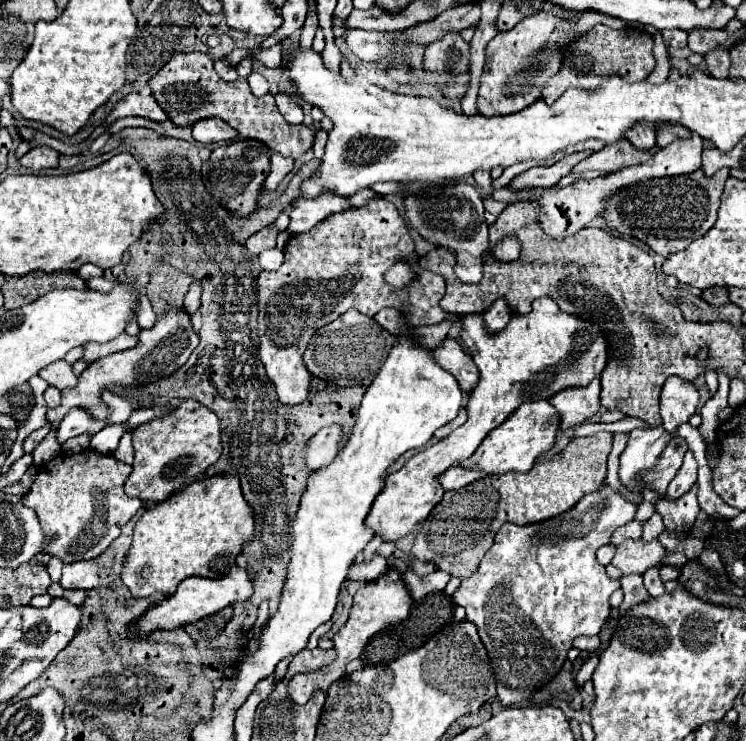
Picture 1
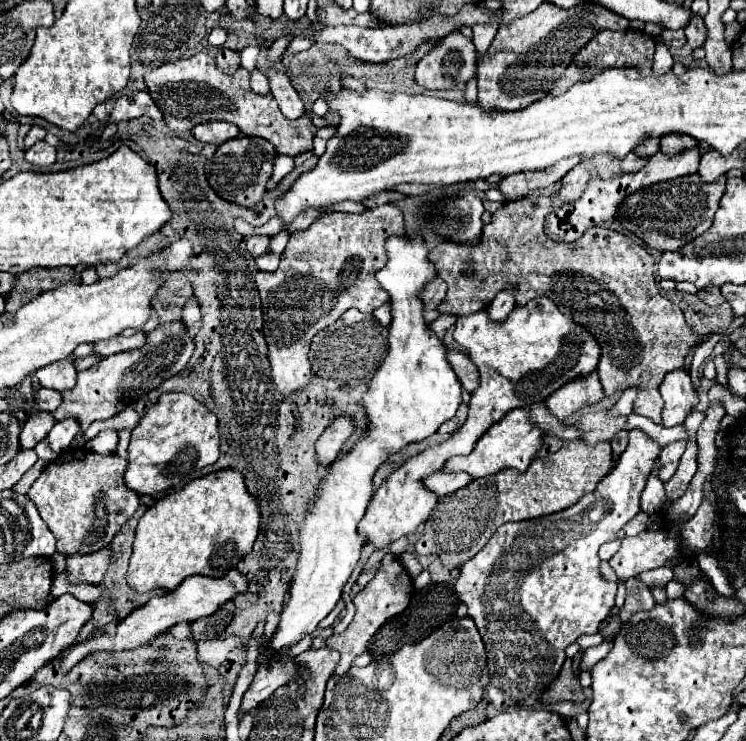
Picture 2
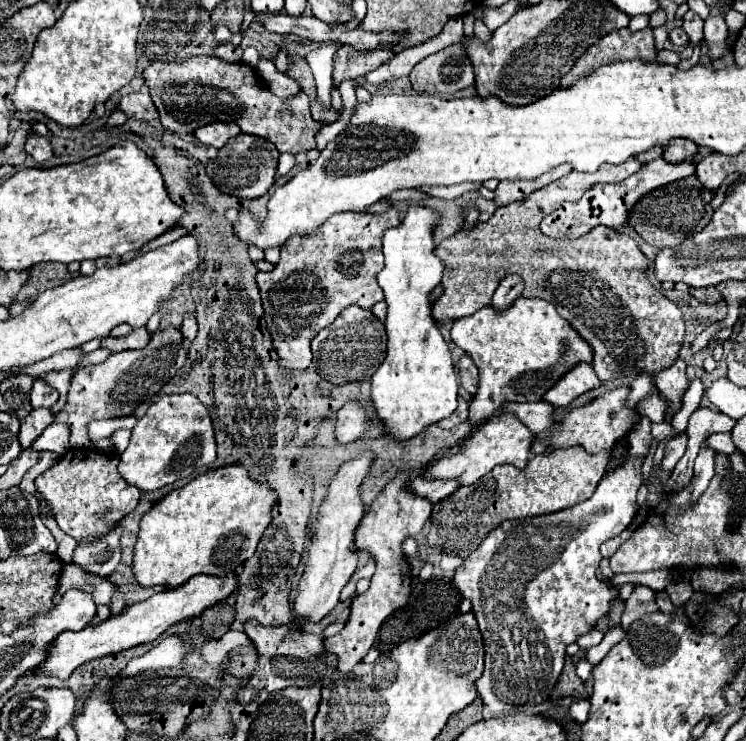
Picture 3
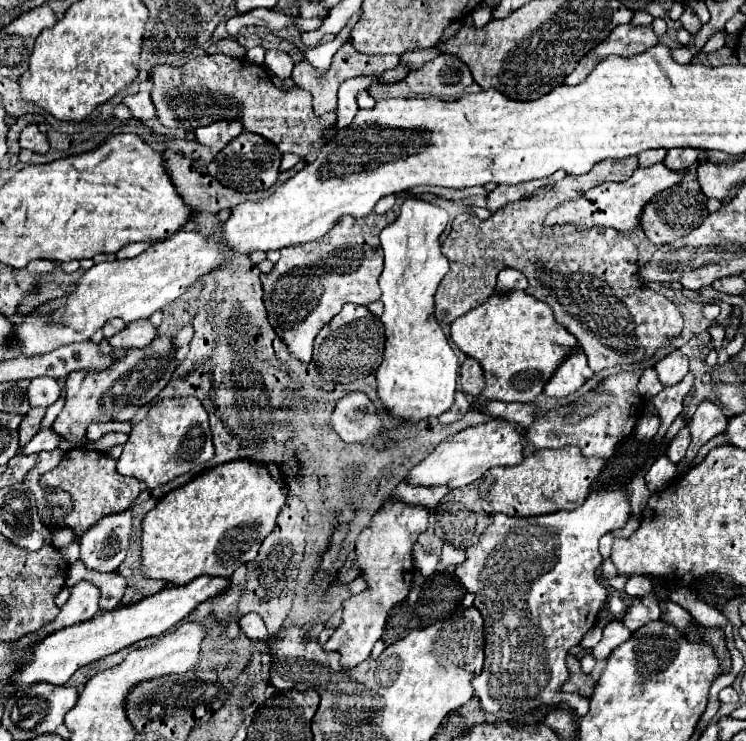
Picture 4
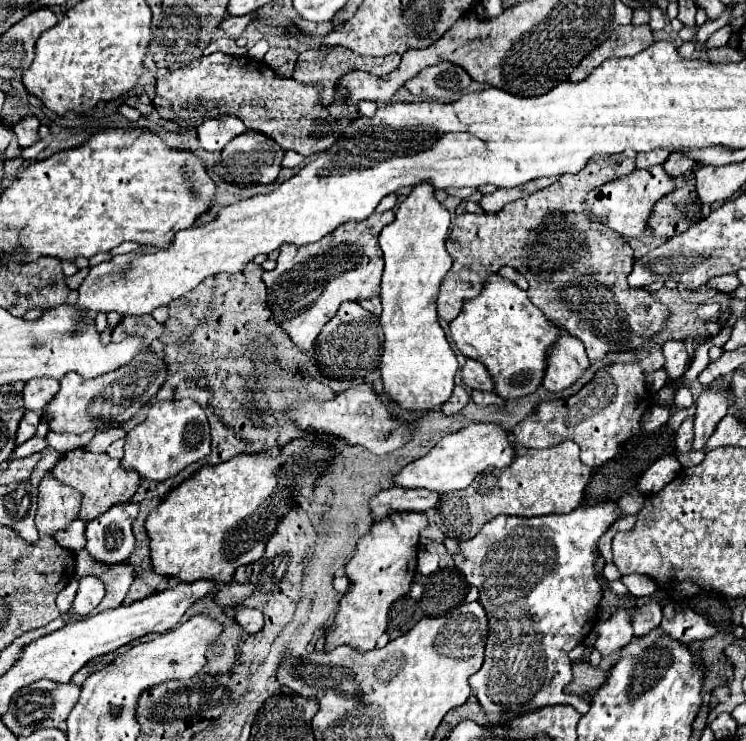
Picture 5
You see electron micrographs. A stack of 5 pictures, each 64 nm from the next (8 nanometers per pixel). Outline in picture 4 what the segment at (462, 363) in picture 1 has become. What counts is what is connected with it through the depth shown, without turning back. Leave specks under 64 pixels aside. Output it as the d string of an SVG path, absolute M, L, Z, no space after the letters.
M474 358L464 360L464 364L460 368L460 384L462 384L462 390L472 396L478 396L484 390L484 384L486 384L484 370Z

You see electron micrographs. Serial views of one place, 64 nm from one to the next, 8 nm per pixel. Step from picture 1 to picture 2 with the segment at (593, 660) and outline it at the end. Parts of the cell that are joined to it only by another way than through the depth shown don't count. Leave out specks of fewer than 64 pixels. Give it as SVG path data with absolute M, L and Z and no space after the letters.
M606 640L604 644L598 644L598 646L592 646L592 648L584 650L584 654L582 654L582 664L580 664L580 666L582 666L584 670L590 670L596 662L600 662L600 660L610 652L612 642L614 642L614 640Z

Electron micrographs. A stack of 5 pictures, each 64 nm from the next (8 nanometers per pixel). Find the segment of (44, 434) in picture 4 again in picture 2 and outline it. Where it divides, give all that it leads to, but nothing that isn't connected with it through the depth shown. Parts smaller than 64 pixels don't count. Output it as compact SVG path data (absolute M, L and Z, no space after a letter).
M66 418L62 422L56 422L44 440L56 454L62 454L64 450L70 448L70 442L76 436L76 432L78 432L78 422L74 418Z

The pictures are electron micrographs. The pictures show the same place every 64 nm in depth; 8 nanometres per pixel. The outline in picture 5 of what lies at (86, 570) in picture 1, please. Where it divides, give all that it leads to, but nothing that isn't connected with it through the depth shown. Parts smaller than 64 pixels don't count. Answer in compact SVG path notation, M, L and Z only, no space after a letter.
M138 502L116 504L86 524L86 550L94 560L104 564L118 564L132 554L132 524L138 516L138 510Z

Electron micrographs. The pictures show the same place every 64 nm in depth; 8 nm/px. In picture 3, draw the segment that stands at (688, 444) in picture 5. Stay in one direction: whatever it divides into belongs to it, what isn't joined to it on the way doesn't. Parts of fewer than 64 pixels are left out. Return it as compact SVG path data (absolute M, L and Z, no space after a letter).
M684 432L668 442L666 454L664 454L664 460L662 460L662 466L664 466L664 468L668 468L668 470L674 468L674 464L676 464L676 462L684 456L684 452L686 452L686 442L688 442L688 436L686 436Z

